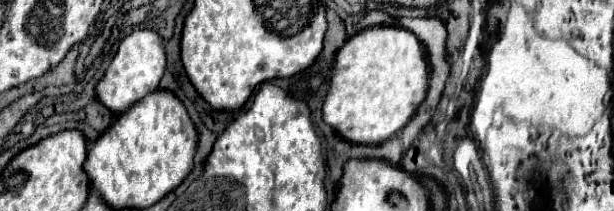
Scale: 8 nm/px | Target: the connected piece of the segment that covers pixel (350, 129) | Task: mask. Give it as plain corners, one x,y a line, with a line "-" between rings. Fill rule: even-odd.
377,25
357,31
337,49
333,67
323,121
351,143
383,143
413,117
427,95
429,73
423,45
401,27

